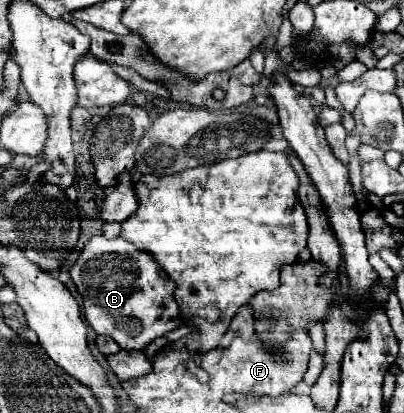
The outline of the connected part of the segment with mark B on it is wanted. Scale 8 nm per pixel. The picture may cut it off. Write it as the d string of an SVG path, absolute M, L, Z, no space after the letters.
M104 234L94 236L84 246L80 258L70 270L70 276L84 298L86 322L96 334L114 338L124 350L144 350L154 338L186 324L186 320L182 320L180 306L172 296L172 290L176 290L172 280L168 280L152 254L140 252L122 236L112 240Z

